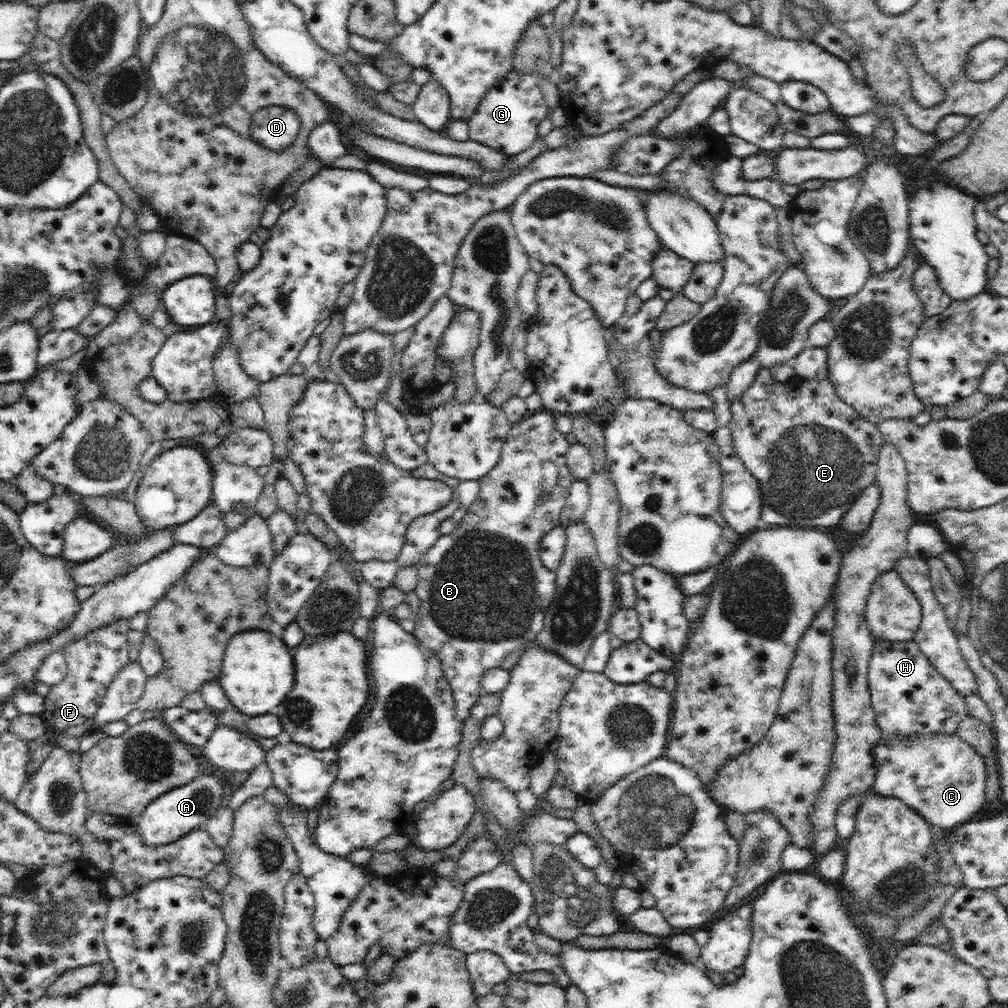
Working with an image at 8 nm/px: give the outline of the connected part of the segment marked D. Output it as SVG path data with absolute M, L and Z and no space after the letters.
M270 105L258 109L251 116L251 137L270 150L286 150L302 133L295 110Z

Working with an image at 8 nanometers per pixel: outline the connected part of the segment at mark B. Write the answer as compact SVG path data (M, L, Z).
M549 410L531 412L522 422L514 424L510 432L508 432L508 438L506 438L506 441L502 445L498 464L486 476L479 479L480 493L478 494L478 499L474 501L474 505L470 506L470 509L466 511L462 520L457 522L456 528L449 534L440 535L434 546L416 564L418 576L414 591L421 600L421 607L419 613L414 618L415 629L413 636L422 645L428 646L439 658L443 673L448 679L453 692L457 719L462 722L469 716L471 708L479 699L481 694L481 678L485 670L499 667L511 652L529 646L543 632L544 613L552 604L557 588L556 573L554 570L550 570L543 565L539 557L539 548L543 536L555 526L560 525L561 510L566 504L570 488L575 481L566 464L567 450L570 448L570 445L565 435L556 429L556 418L554 413Z

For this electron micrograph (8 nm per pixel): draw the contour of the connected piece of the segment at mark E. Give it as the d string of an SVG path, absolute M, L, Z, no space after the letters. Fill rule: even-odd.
M763 367L758 371L754 383L742 392L742 395L734 401L730 401L731 420L729 423L732 442L738 458L744 466L756 477L762 491L761 525L790 526L794 528L830 528L841 522L841 518L848 512L850 506L860 497L860 493L868 488L876 480L878 462L884 439L879 432L879 426L864 419L861 414L852 406L843 402L836 393L834 385L830 380L817 382L816 380L806 381L796 375L786 383L778 383L772 379L770 370Z

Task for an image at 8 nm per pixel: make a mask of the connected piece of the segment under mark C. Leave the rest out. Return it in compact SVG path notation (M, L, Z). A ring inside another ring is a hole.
M923 734L923 736L907 736L907 738L890 738L881 740L874 749L874 760L878 772L874 786L860 796L860 800L870 795L896 797L903 800L910 808L917 810L932 827L954 830L965 822L971 821L972 816L987 806L984 790L986 790L986 764L967 742L958 739L955 734Z

